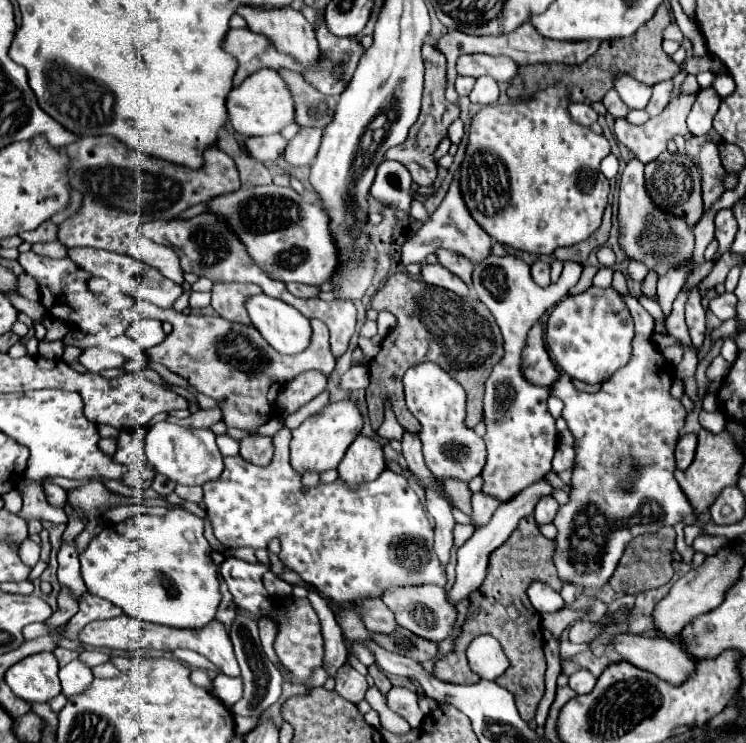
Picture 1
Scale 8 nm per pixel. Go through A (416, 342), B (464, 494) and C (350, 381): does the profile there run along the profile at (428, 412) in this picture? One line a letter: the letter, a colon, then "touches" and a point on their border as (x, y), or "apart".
A: touches (452, 376)
B: touches (455, 479)
C: apart

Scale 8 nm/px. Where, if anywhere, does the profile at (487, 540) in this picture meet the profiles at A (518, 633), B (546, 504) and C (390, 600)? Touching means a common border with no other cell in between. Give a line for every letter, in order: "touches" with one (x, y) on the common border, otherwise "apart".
A: touches (494, 550)
B: touches (537, 501)
C: touches (447, 600)

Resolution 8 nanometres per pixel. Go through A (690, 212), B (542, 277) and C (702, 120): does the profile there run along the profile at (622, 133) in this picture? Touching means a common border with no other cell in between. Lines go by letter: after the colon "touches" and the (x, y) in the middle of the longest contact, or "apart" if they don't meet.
A: touches (655, 158)
B: apart
C: touches (688, 115)

